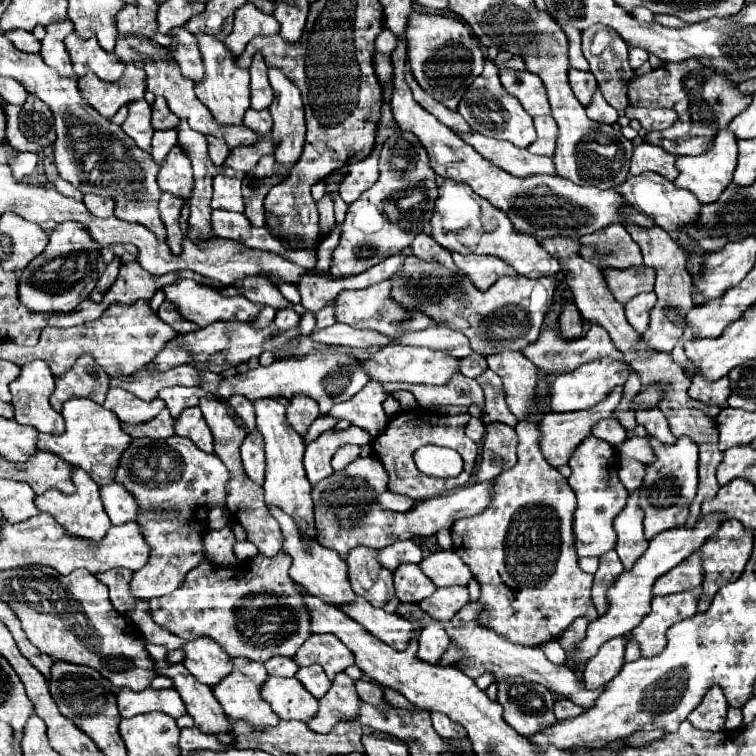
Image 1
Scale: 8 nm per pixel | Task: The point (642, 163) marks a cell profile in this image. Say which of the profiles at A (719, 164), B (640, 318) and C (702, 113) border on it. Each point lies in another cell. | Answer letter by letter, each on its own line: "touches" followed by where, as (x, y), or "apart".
A: touches (677, 169)
B: apart
C: touches (661, 148)

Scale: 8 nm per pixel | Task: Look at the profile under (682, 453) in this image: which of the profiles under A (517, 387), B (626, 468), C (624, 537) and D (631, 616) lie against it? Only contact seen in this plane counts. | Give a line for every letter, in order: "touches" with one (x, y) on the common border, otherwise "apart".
A: apart
B: touches (643, 476)
C: touches (643, 516)
D: touches (666, 530)

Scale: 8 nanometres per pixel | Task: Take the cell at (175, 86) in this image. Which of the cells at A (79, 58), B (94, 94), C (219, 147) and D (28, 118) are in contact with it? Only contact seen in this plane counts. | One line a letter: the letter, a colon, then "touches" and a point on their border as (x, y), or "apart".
A: touches (118, 58)
B: touches (143, 70)
C: touches (221, 137)
D: apart

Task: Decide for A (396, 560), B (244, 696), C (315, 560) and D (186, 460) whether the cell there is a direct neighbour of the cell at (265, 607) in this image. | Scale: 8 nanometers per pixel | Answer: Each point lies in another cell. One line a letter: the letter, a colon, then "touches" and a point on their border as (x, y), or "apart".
A: apart
B: touches (250, 659)
C: touches (290, 574)
D: touches (178, 586)

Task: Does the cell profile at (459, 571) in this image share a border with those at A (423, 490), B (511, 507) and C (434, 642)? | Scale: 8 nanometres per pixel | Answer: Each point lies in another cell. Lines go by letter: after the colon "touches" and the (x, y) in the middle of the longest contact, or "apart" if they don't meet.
A: apart
B: touches (464, 562)
C: apart

